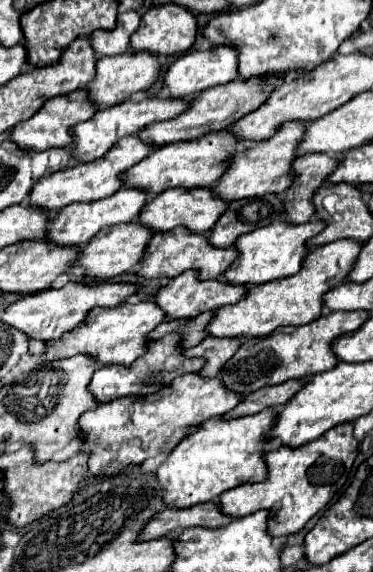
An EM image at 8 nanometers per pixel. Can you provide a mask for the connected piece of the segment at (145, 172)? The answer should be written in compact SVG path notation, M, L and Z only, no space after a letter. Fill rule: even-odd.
M227 129L217 131L217 133L207 133L203 139L189 141L189 143L171 143L169 147L155 149L149 153L143 161L133 165L125 175L121 175L123 187L133 187L151 195L157 195L165 189L173 187L183 187L183 189L193 189L193 187L211 187L213 183L219 181L223 169L227 167L227 159L237 153L239 139L235 139Z

